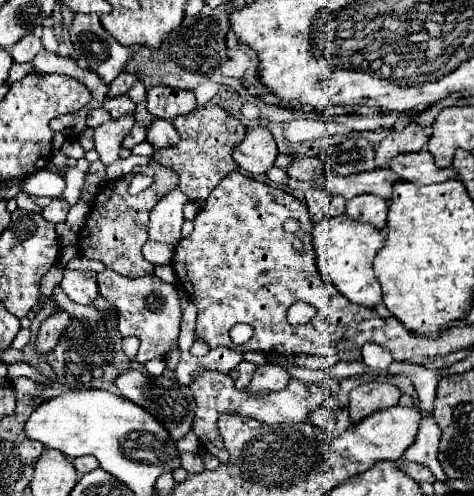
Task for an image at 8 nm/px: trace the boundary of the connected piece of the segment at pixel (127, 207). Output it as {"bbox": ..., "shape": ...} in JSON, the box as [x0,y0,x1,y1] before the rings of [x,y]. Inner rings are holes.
{"bbox":[77,160,179,278],"shape":[[[151,160],[151,164],[147,166],[135,166],[133,174],[117,180],[117,182],[107,182],[99,194],[95,196],[91,214],[87,218],[87,224],[79,230],[77,242],[79,242],[79,254],[89,258],[89,260],[101,260],[107,268],[115,270],[117,274],[129,276],[129,278],[139,278],[139,276],[147,276],[153,274],[153,264],[147,262],[141,254],[141,246],[147,240],[147,226],[149,226],[149,212],[153,210],[153,206],[157,204],[157,200],[169,192],[171,188],[175,188],[179,176],[175,176],[175,172],[171,172],[169,168],[163,168],[163,164]],[[135,174],[151,174],[153,184],[143,190],[137,196],[131,196],[127,192],[127,186],[131,182],[131,178]]]}

